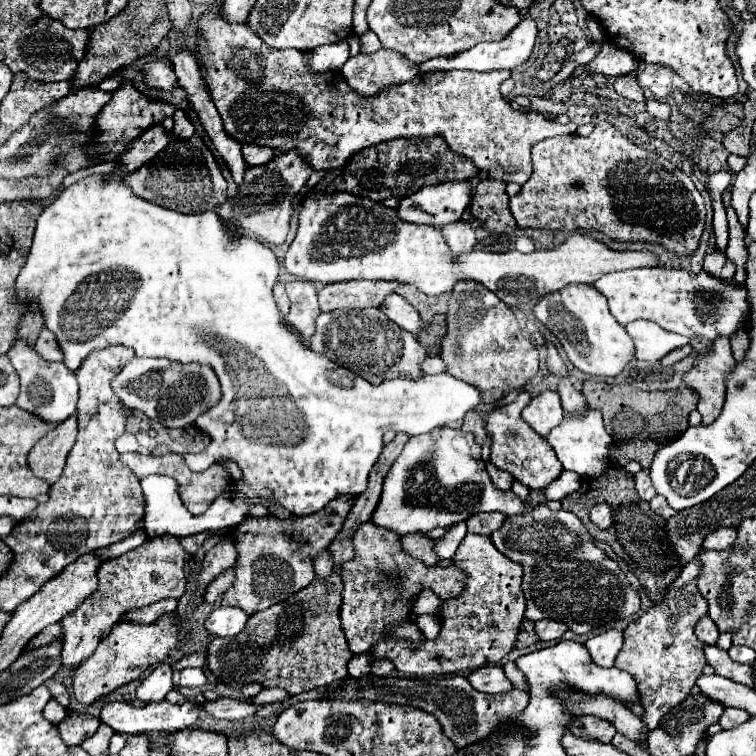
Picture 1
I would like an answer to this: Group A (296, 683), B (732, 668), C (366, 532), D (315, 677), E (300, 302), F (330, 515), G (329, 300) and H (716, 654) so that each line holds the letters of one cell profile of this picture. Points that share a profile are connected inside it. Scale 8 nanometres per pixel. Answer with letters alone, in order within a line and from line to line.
A D
B H
C
E
F
G

